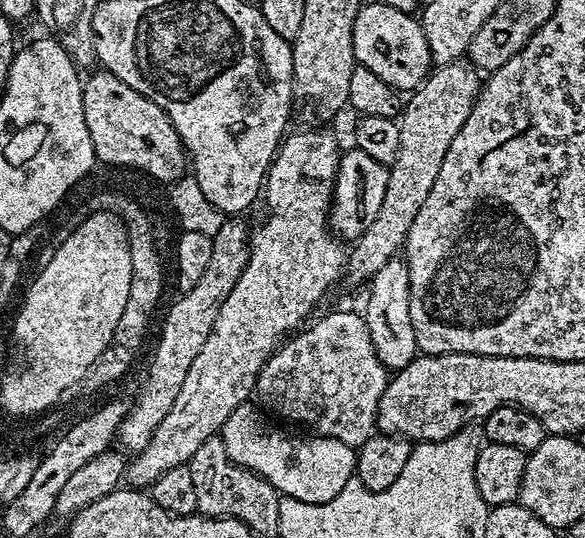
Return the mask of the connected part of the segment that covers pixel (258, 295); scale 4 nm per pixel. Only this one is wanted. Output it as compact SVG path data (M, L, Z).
M298 131L295 135L290 133L283 138L278 153L274 156L274 161L270 164L270 169L267 171L264 180L264 199L266 195L266 203L270 206L270 212L267 213L266 220L255 231L253 228L252 234L249 236L250 256L248 257L248 265L244 269L244 273L240 273L240 281L236 281L236 289L232 289L232 293L228 293L228 301L224 301L224 305L220 305L220 313L216 313L216 325L212 325L212 333L208 333L208 341L204 341L200 353L196 353L196 361L192 361L191 367L188 368L188 373L184 377L184 385L180 385L180 393L176 393L176 401L172 401L172 409L168 413L168 417L164 417L164 421L160 421L160 425L156 425L156 433L152 433L145 449L137 452L127 462L124 479L131 488L150 489L154 482L163 477L164 473L170 469L189 464L192 453L196 453L196 449L200 449L200 445L204 445L204 441L215 438L228 421L228 417L232 417L232 413L240 404L247 402L255 394L258 386L258 374L262 371L263 365L269 361L271 355L282 346L287 337L293 336L315 314L313 311L317 309L318 302L333 289L334 282L341 275L343 278L344 268L348 263L348 251L343 240L339 239L330 230L330 204L334 201L334 178L338 176L339 158L340 146L338 147L338 143L334 140L334 135L330 131Z

